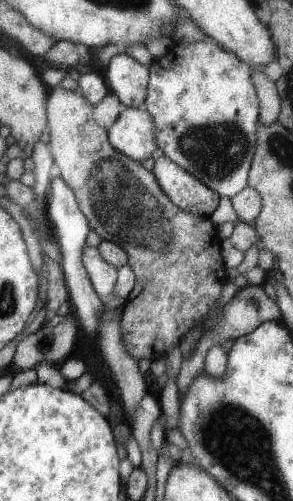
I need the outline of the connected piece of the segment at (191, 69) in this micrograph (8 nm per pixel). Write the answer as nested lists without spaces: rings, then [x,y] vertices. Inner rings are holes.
[[[198,41],[176,45],[150,66],[147,98],[142,104],[154,119],[159,153],[191,172],[220,196],[232,198],[248,186],[251,164],[258,144],[259,95],[251,78],[252,67],[216,42]]]

